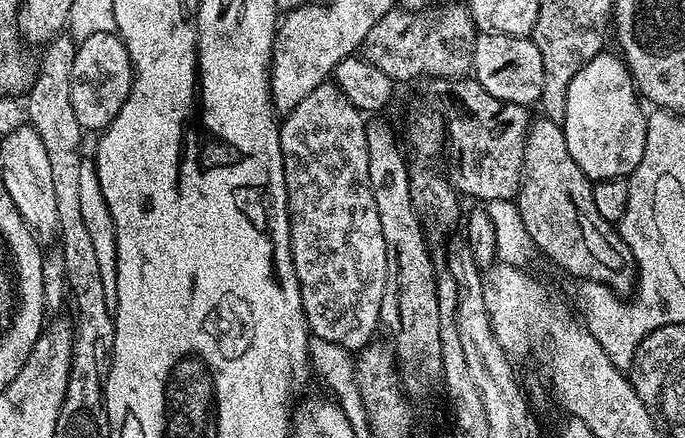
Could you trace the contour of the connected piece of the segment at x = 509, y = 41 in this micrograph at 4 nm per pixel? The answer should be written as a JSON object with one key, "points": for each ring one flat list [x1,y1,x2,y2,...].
{"points":[[480,32,474,42,471,75,487,92,494,94,494,98,532,106,539,101,544,85,542,54,538,54,538,46,527,36]]}

